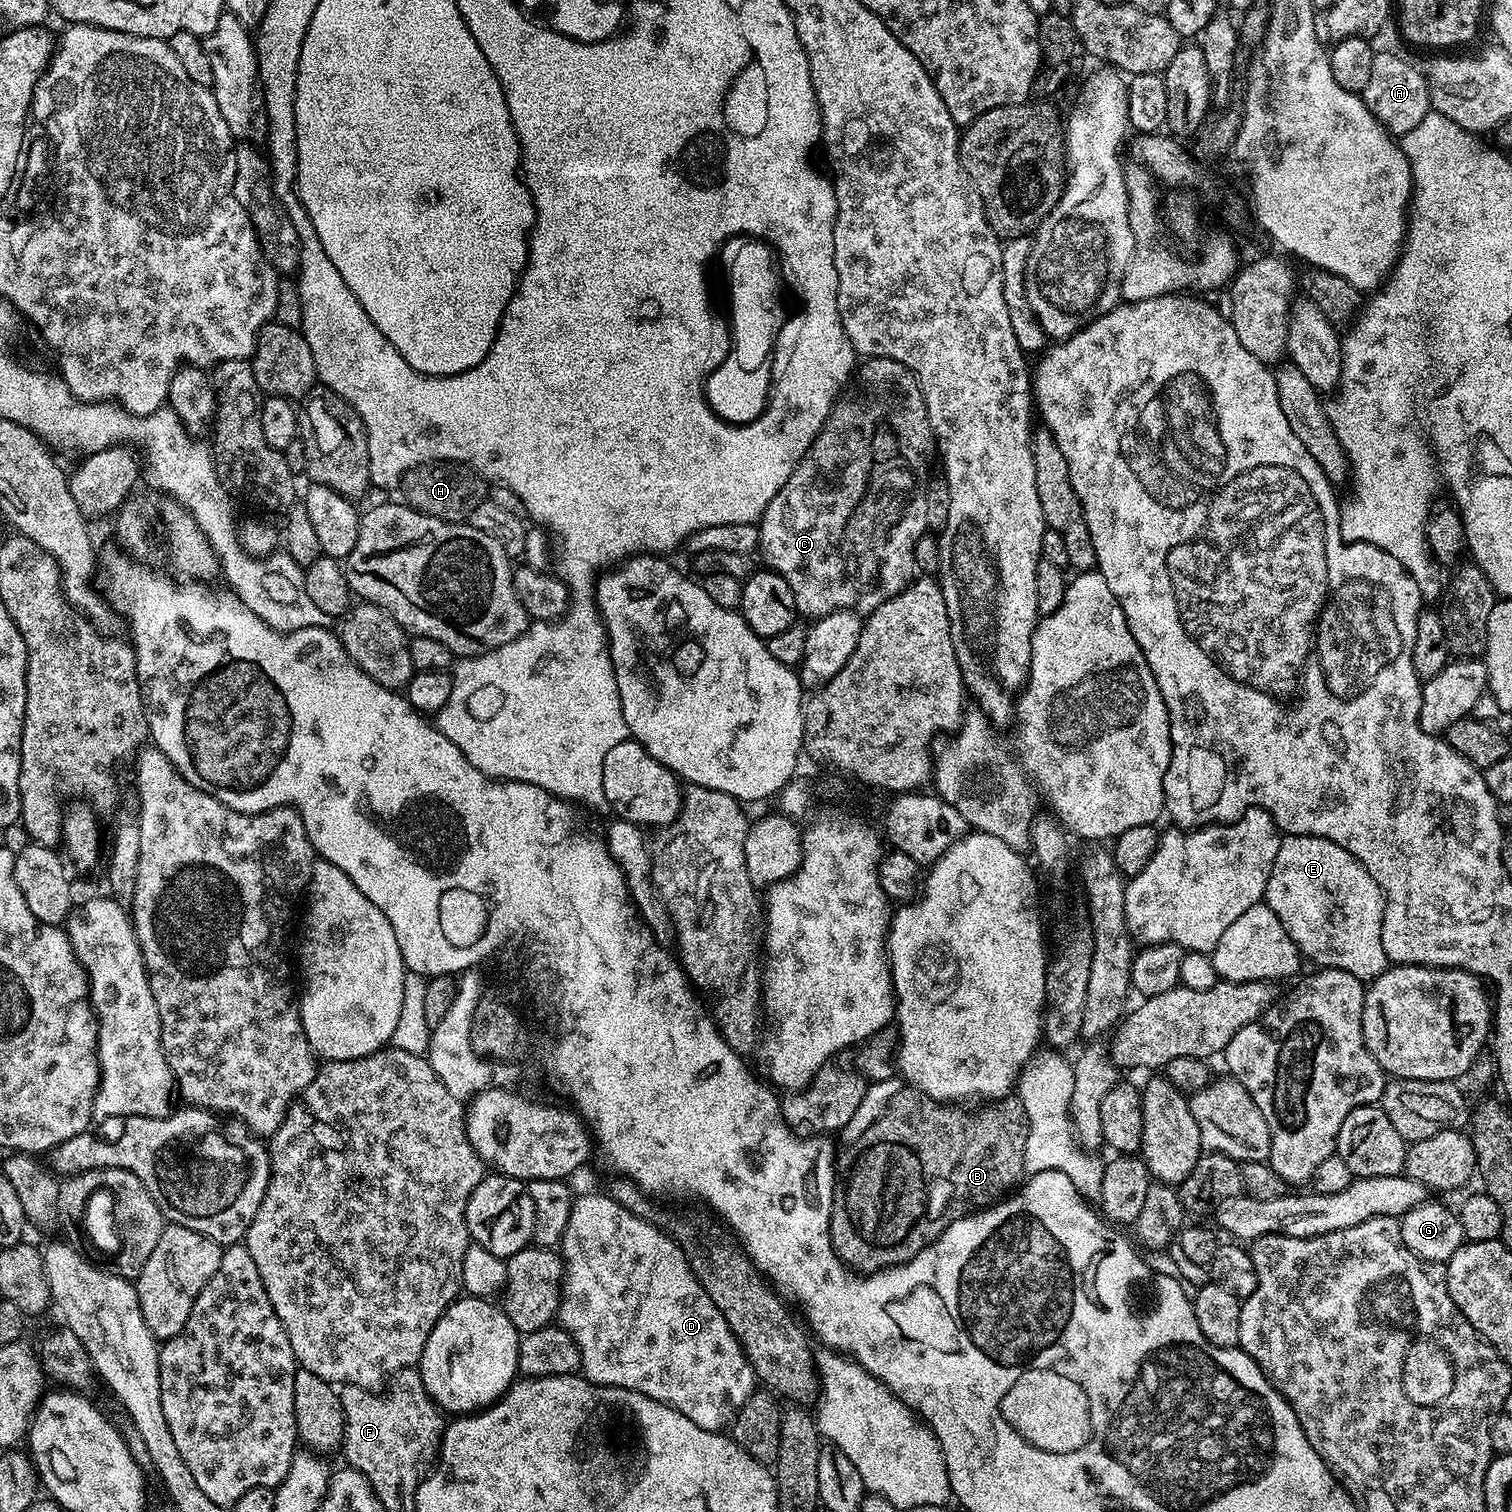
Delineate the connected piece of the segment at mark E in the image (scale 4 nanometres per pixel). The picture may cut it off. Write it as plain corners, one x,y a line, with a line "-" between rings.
1285,835
1281,839
1278,846
1278,858
1274,858
1274,870
1270,870
1270,878
1266,882
1266,890
1264,891
1264,900
1270,906
1270,910
1274,910
1274,914
1278,914
1278,918
1282,922
1282,926
1286,926
1286,930
1290,934
1290,938
1297,946
1300,947
1301,957
1313,960
1313,965
1320,968
1337,968
1338,970
1346,970
1350,974
1354,974
1359,980
1371,982
1385,972
1390,966
1390,961
1386,950
1382,950
1382,922
1384,921
1384,891
1378,886
1378,882
1374,882
1372,875
1365,870
1364,865
1357,862
1348,851
1342,846
1338,846
1334,842
1330,842
1321,836
1289,836

